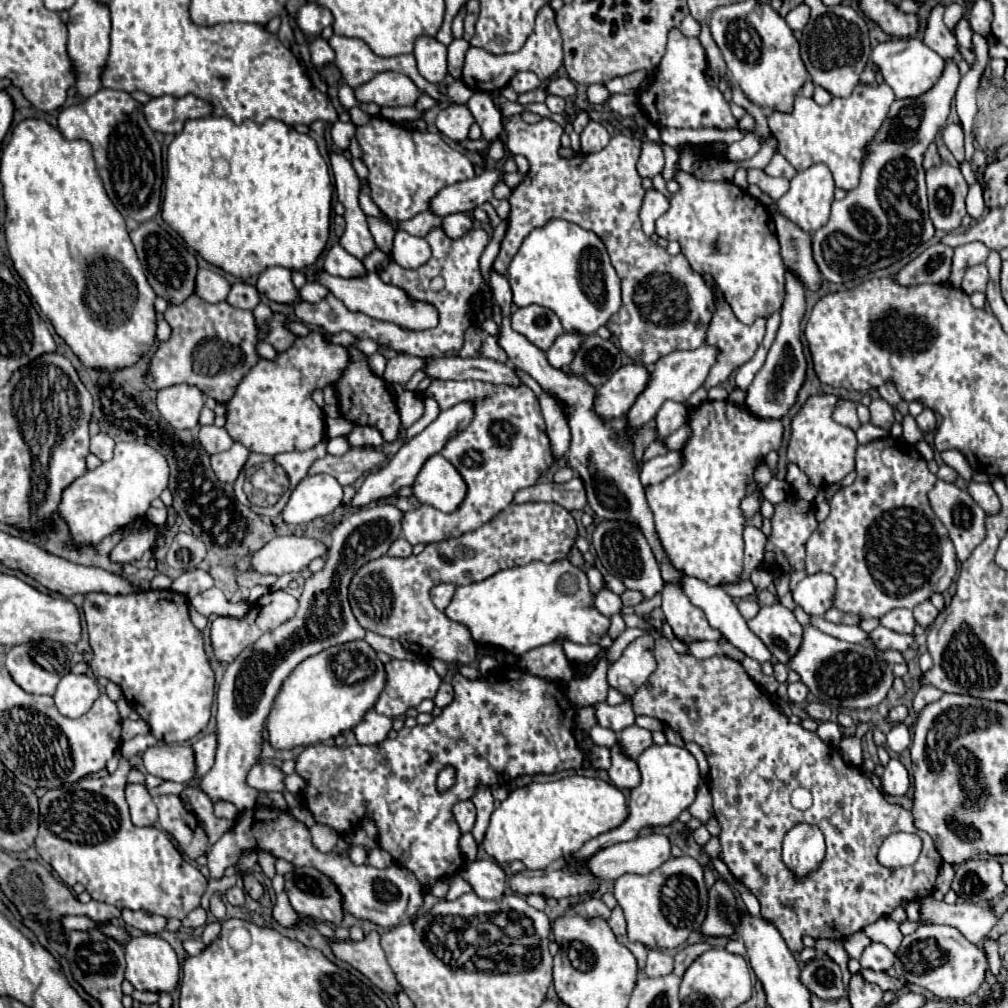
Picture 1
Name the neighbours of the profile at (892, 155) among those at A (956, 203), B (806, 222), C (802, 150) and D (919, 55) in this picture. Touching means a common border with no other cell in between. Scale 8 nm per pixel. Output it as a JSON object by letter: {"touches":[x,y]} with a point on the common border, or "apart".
{"A":{"touches":[927,202]},"B":{"touches":[828,218]},"C":{"touches":[866,144]},"D":{"touches":[929,89]}}

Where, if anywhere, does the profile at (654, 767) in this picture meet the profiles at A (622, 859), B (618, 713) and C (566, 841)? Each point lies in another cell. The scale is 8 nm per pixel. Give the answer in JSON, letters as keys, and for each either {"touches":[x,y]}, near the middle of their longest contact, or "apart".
{"A":{"touches":[606,848]},"B":"apart","C":{"touches":[600,834]}}

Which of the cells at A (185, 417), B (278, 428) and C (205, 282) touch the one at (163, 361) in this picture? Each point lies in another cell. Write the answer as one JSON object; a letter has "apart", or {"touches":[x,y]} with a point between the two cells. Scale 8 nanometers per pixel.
{"A":{"touches":[184,383]},"B":{"touches":[241,380]},"C":{"touches":[209,301]}}

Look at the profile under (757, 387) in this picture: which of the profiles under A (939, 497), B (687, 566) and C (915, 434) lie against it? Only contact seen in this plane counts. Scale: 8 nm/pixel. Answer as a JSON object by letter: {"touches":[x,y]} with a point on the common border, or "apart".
{"A":"apart","B":{"touches":[758,415]},"C":"apart"}

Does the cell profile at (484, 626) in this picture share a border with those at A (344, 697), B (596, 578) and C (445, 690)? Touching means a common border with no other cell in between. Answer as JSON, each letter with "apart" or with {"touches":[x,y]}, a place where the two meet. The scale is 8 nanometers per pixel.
{"A":"apart","B":{"touches":[589,585]},"C":"apart"}

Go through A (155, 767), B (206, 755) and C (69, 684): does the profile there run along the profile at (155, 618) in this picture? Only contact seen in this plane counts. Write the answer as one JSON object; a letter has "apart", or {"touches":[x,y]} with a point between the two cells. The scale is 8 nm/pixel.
{"A":{"touches":[173,743]},"B":{"touches":[196,737]},"C":{"touches":[94,676]}}

